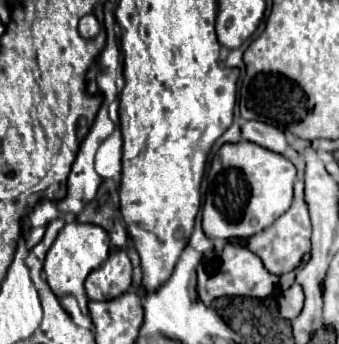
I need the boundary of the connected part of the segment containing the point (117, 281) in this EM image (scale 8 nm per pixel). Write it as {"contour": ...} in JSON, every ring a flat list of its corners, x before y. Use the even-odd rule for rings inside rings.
{"contour":[[115,249,107,261,85,279,85,293,91,301,109,301,129,291,133,285,133,267,125,249]]}

